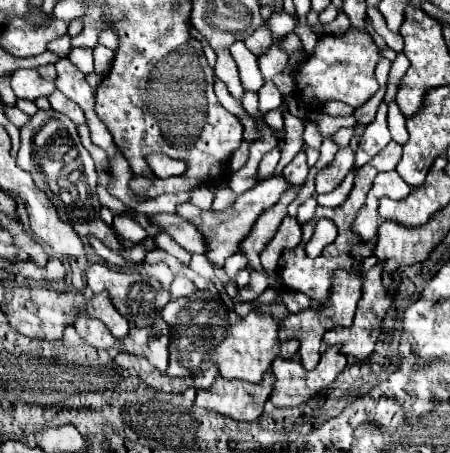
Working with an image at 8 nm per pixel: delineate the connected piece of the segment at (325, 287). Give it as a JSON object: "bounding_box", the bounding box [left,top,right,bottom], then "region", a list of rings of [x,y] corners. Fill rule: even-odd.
{"bounding_box":[276,244,358,304],"region":[[[304,244],[282,252],[284,264],[276,272],[288,290],[302,292],[310,300],[324,304],[330,298],[332,274],[336,270],[354,272],[358,262],[354,258],[316,258],[308,260]]]}

